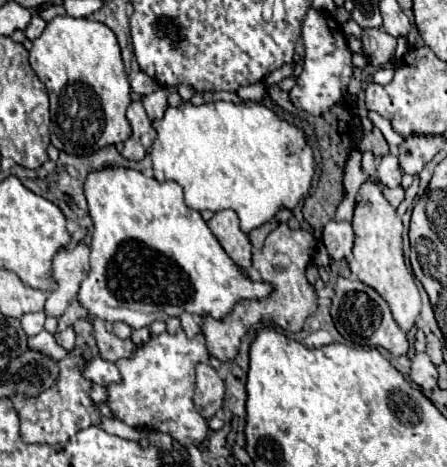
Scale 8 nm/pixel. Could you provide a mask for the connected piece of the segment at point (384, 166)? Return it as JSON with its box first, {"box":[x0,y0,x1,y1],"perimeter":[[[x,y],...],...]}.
{"box":[377,155,403,187],"perimeter":[[[385,155],[379,159],[377,165],[377,179],[385,185],[385,187],[397,187],[401,183],[401,175],[403,171],[399,169],[399,161],[395,159],[395,155]]]}

